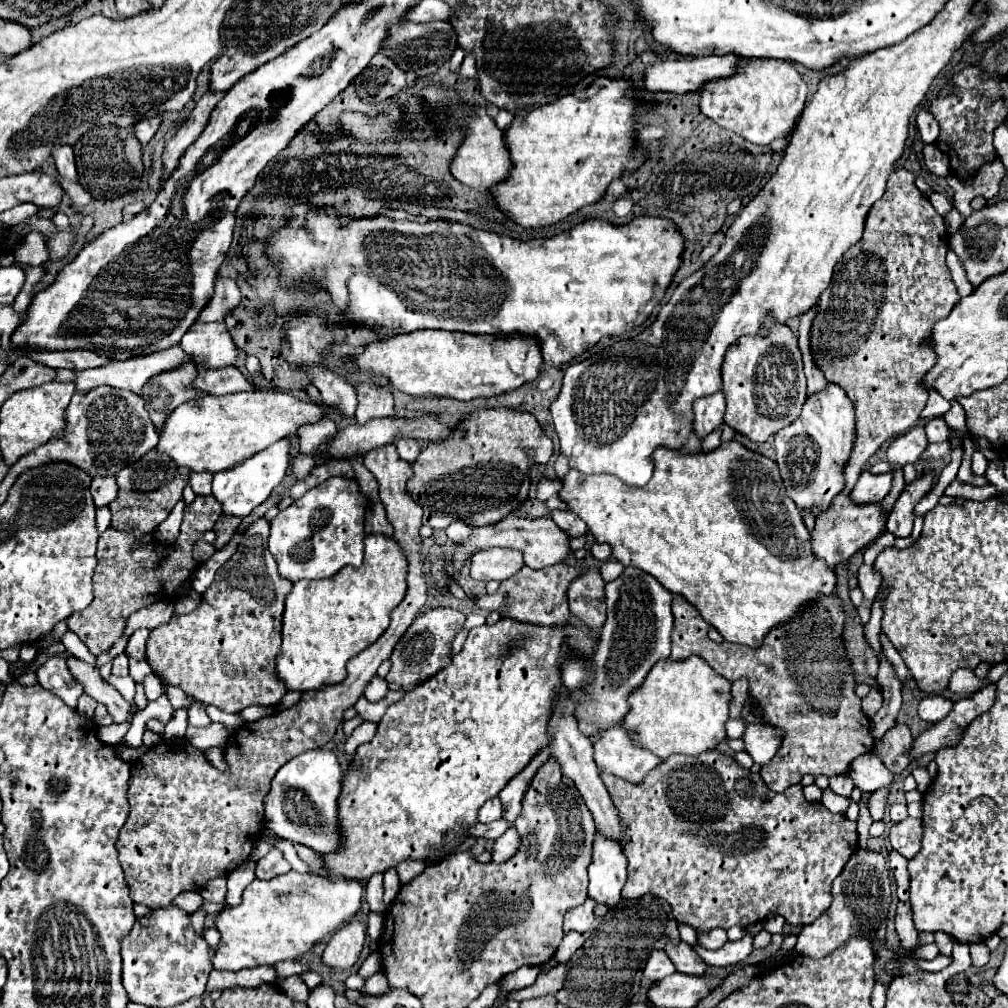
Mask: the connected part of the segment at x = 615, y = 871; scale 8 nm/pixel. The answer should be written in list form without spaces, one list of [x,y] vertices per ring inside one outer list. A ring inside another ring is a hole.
[[[596,832],[592,842],[592,862],[588,866],[588,896],[598,904],[616,906],[620,902],[620,890],[626,882],[626,856],[614,838]]]

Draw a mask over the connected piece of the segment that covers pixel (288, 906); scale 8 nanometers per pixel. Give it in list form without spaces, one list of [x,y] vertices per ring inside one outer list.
[[[288,872],[272,880],[254,880],[242,894],[242,902],[222,910],[216,928],[222,940],[214,952],[216,970],[242,970],[256,966],[274,966],[284,960],[300,960],[322,938],[352,922],[362,906],[364,884],[354,880],[332,880],[316,874]]]

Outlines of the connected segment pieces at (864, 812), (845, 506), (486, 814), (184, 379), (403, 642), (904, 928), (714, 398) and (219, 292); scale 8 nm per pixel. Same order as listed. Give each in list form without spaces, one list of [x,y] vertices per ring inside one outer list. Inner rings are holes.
[[[862,792],[862,798],[860,798],[860,802],[858,802],[858,806],[860,806],[860,818],[858,818],[858,846],[860,848],[866,848],[866,840],[870,838],[870,834],[868,834],[868,828],[870,828],[870,824],[874,822],[872,820],[872,816],[870,816],[870,812],[868,812],[868,800],[870,800],[870,792]]]
[[[836,496],[830,508],[816,518],[816,526],[810,532],[812,552],[816,558],[824,560],[826,566],[836,566],[866,548],[884,528],[886,522],[880,514],[880,504],[850,504],[848,496]]]
[[[494,796],[494,798],[486,800],[486,804],[480,808],[480,812],[478,812],[478,822],[488,824],[488,822],[494,822],[494,820],[498,820],[498,818],[502,818],[502,802],[500,802],[498,796]]]
[[[182,364],[180,368],[160,372],[158,376],[152,376],[146,386],[142,386],[142,398],[146,402],[146,410],[156,426],[156,430],[162,428],[166,416],[184,404],[186,400],[204,394],[198,388],[192,388],[194,380],[198,376],[198,370],[194,364]]]
[[[432,608],[432,610],[426,610],[424,614],[420,614],[410,624],[410,628],[404,632],[404,636],[398,640],[398,644],[390,656],[392,670],[386,676],[388,686],[392,690],[398,690],[398,688],[412,690],[418,682],[422,682],[422,680],[434,676],[438,670],[442,670],[450,662],[452,640],[462,630],[464,622],[466,622],[466,616],[454,608]]]
[[[898,902],[896,908],[896,932],[902,940],[902,948],[914,948],[918,942],[918,930],[912,922],[912,906],[910,902]]]
[[[718,390],[710,396],[694,400],[692,410],[694,410],[694,430],[700,438],[704,438],[716,426],[722,424],[722,416],[724,416],[724,410],[726,410],[724,390]]]
[[[216,278],[216,290],[214,296],[208,300],[208,304],[198,314],[196,322],[218,322],[226,318],[236,306],[240,304],[240,288],[230,278]]]

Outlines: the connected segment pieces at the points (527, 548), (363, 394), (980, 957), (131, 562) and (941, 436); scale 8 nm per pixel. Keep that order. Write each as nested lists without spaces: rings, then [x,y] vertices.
[[[514,514],[506,516],[504,520],[496,522],[494,526],[482,526],[478,528],[472,538],[464,544],[460,544],[452,556],[452,562],[454,562],[454,570],[460,570],[464,560],[468,556],[474,554],[476,548],[494,548],[494,546],[504,546],[504,548],[514,548],[514,550],[520,550],[524,554],[524,564],[530,566],[530,568],[544,568],[544,566],[552,566],[552,564],[560,564],[564,562],[572,548],[570,548],[570,536],[560,530],[550,518],[536,518],[536,520],[522,520]]]
[[[358,384],[358,408],[356,408],[356,422],[366,424],[374,418],[392,418],[394,416],[394,398],[388,388]]]
[[[972,944],[970,946],[970,956],[972,956],[974,966],[984,966],[990,958],[990,950],[988,950],[986,944]]]
[[[212,494],[196,496],[184,508],[184,520],[180,534],[172,546],[160,546],[154,538],[154,532],[142,534],[140,538],[134,532],[118,530],[108,526],[106,532],[98,538],[98,566],[94,570],[94,600],[82,612],[68,616],[66,624],[94,656],[108,652],[122,636],[130,614],[156,604],[158,600],[172,602],[182,594],[182,588],[192,582],[194,570],[200,568],[200,562],[194,558],[194,546],[204,536],[206,530],[212,530],[216,520],[222,514],[222,504],[216,504]]]
[[[932,418],[926,422],[924,426],[928,442],[944,442],[948,440],[948,430],[946,430],[946,422],[942,418]]]

